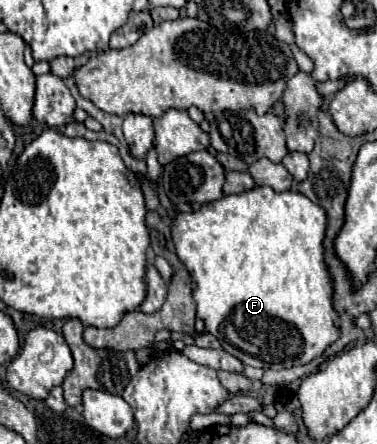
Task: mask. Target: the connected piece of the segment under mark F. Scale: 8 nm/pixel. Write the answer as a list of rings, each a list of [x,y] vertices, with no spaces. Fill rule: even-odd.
[[[270,186],[228,194],[216,202],[202,204],[190,214],[180,212],[172,218],[176,256],[194,282],[196,316],[204,320],[206,332],[216,336],[222,348],[242,364],[256,368],[300,366],[320,356],[338,338],[330,300],[332,286],[322,260],[324,230],[326,212],[320,206],[300,192],[274,192]]]

